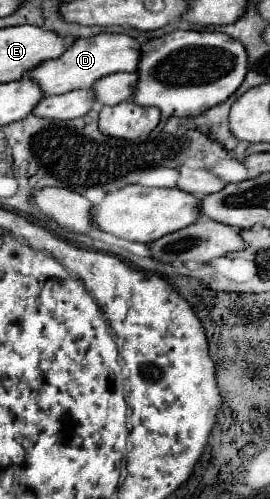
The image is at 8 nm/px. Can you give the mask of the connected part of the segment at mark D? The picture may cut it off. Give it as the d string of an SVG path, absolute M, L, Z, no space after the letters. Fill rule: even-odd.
M101 33L89 39L75 39L65 53L59 59L43 61L43 65L37 65L27 73L31 81L43 89L43 95L61 95L69 93L75 89L89 89L97 79L119 73L119 71L129 71L133 73L139 63L139 53L141 53L141 43L129 35L119 35L119 33Z

